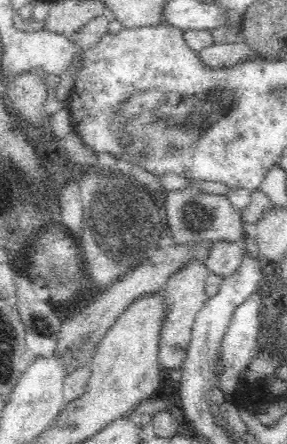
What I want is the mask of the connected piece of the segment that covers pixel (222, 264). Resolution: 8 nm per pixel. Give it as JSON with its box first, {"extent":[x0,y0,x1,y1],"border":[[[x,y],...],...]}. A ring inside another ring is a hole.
{"extent":[204,240,245,279],"border":[[[212,240],[208,247],[210,252],[204,263],[210,273],[217,274],[223,279],[234,274],[236,268],[240,268],[242,254],[245,252],[242,241]]]}

